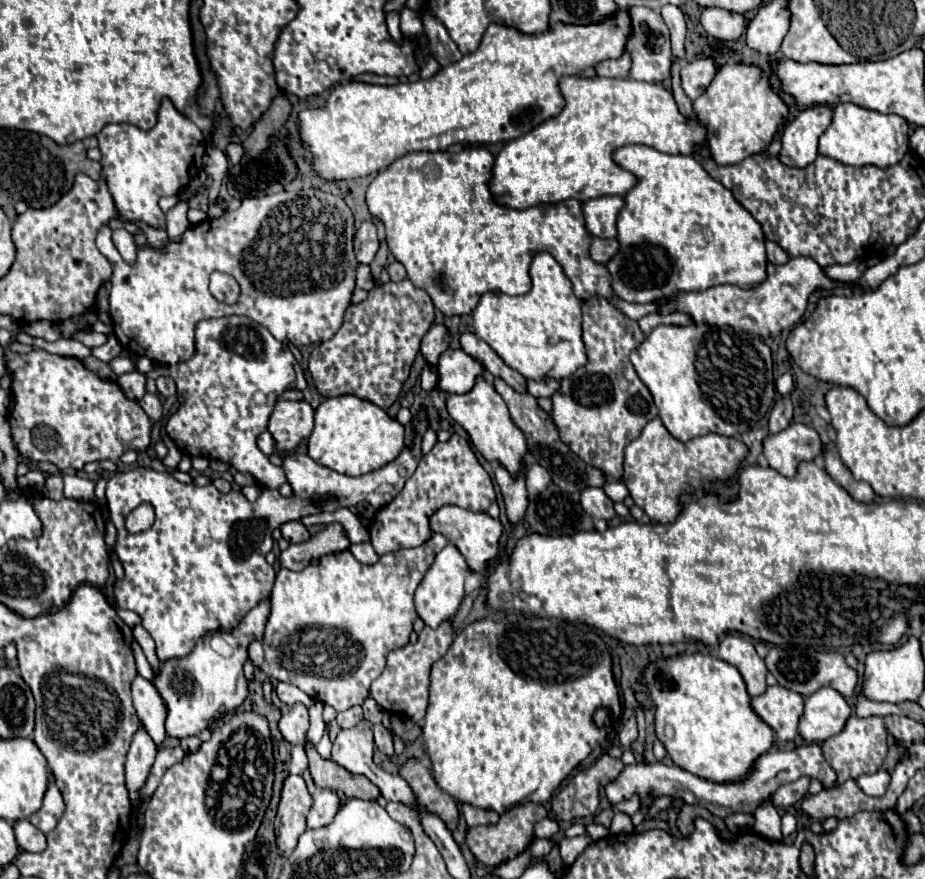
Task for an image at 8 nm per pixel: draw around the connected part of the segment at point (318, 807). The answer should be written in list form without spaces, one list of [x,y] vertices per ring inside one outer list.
[[[318,790],[314,794],[314,804],[306,818],[306,826],[308,828],[324,828],[326,824],[330,824],[330,820],[334,820],[338,808],[340,808],[340,800],[334,792]]]

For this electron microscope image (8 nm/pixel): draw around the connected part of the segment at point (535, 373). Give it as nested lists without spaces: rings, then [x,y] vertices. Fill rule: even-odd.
[[[540,252],[530,266],[532,290],[522,296],[502,292],[482,294],[472,318],[474,334],[484,340],[510,368],[528,380],[556,378],[564,380],[586,364],[586,348],[582,344],[582,312],[580,300],[574,296],[572,284],[562,266],[548,254]]]

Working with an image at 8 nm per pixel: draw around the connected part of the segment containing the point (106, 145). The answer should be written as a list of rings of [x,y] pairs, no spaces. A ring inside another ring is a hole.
[[[168,98],[160,104],[154,128],[140,130],[132,124],[108,124],[98,134],[98,148],[102,152],[104,178],[118,216],[126,222],[146,222],[160,230],[166,228],[166,216],[160,210],[158,200],[162,196],[178,194],[188,180],[202,170],[202,156],[206,152],[202,130],[182,116]]]

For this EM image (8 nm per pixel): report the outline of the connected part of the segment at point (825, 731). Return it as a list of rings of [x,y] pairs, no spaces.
[[[820,688],[814,692],[804,706],[804,716],[800,718],[800,736],[806,742],[824,742],[836,736],[846,726],[846,720],[854,714],[852,706],[834,688]]]

